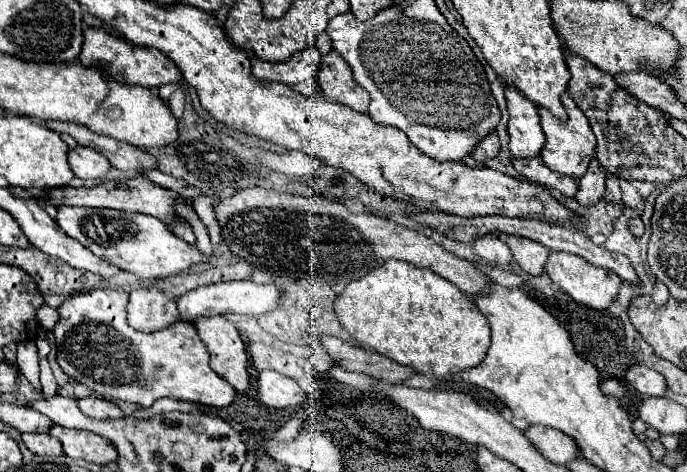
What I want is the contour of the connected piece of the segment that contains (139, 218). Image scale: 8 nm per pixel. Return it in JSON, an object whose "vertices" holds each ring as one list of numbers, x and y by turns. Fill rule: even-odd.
{"vertices":[[57,207,57,225,97,257,117,265,123,271,129,271,141,279,161,279,187,271,189,267,211,261,197,251,195,245,185,243,169,229,163,227,159,219,141,213,113,211,113,209,93,209,93,207]]}

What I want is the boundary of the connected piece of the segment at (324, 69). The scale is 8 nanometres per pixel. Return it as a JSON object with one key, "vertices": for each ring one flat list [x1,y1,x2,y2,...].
{"vertices":[[335,49,321,59,317,83,329,101,343,103,359,113,367,113,369,93,353,79,349,63]]}

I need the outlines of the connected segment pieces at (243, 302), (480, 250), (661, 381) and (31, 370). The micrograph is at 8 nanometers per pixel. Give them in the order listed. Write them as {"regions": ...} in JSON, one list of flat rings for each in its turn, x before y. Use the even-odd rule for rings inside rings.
{"regions":[[[239,279,239,281,223,281,205,285,199,289,193,289,177,299,179,315,181,319,195,321,201,315,229,315,229,313,251,313,251,315,263,315,269,311,275,311,279,307,283,291,277,285,259,285,251,279]],[[485,235,473,241,473,253,489,265,509,265,513,263,513,255,505,243,497,239,497,235]],[[637,363,627,369,625,379,643,395,653,395,653,397,663,397,667,391,667,381,661,373]],[[34,341,18,343,16,364,24,377,41,393,39,357]]]}

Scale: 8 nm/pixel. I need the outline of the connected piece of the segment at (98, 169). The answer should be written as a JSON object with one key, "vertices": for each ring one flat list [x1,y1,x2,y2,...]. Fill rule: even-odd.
{"vertices":[[75,147,69,153,69,165,73,169,73,173,81,179,103,179,107,177,109,169,113,169,113,165,109,163,109,159,105,155,101,155,99,151,93,151,89,147]]}

